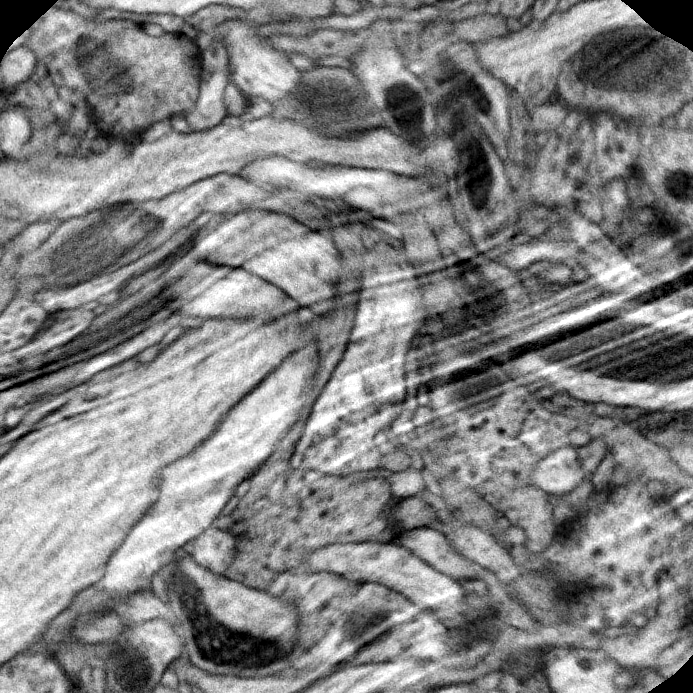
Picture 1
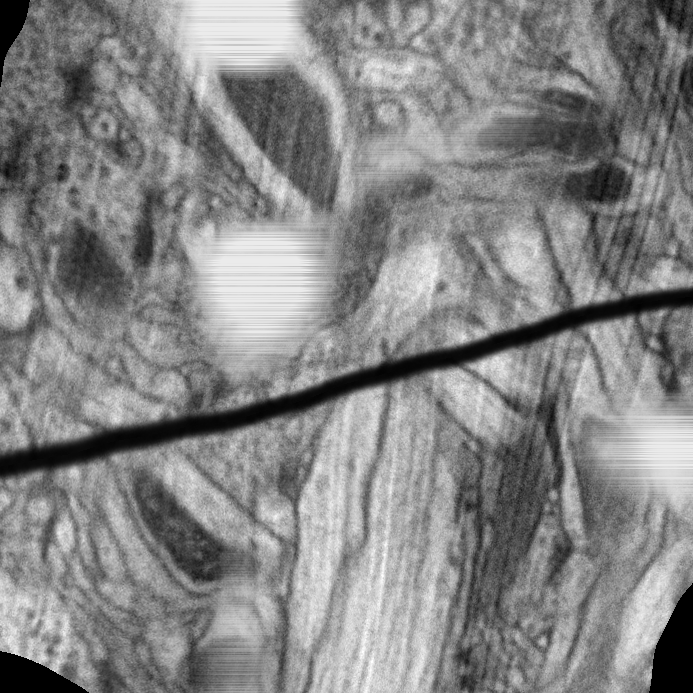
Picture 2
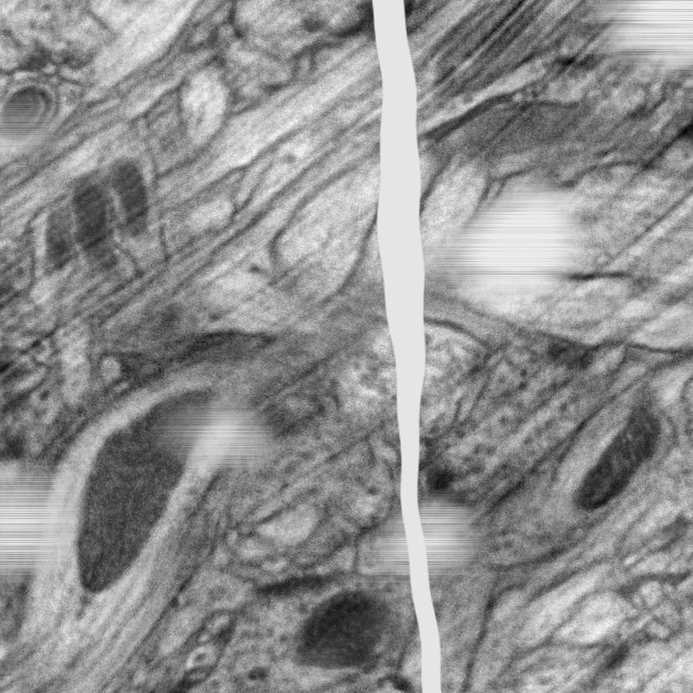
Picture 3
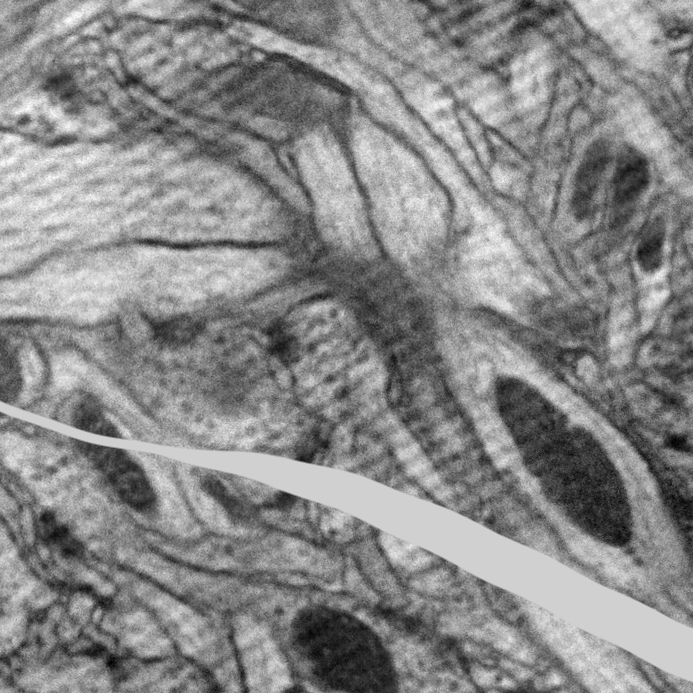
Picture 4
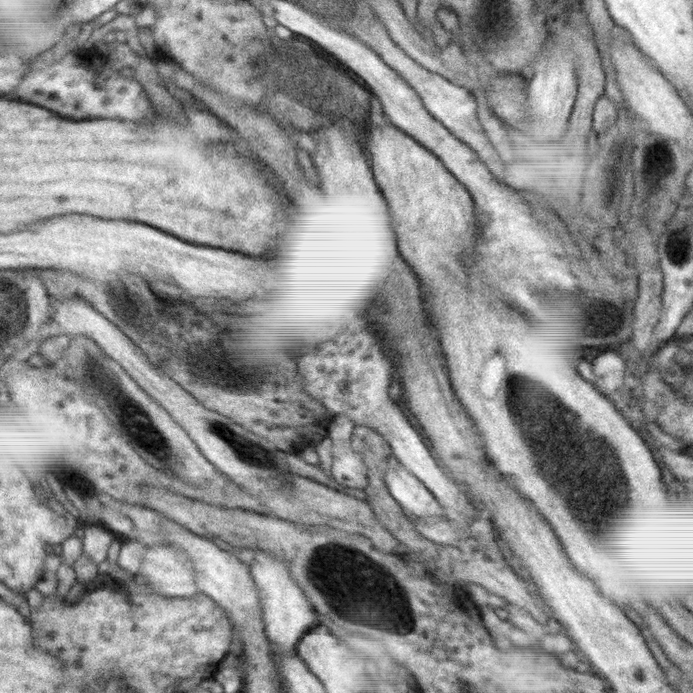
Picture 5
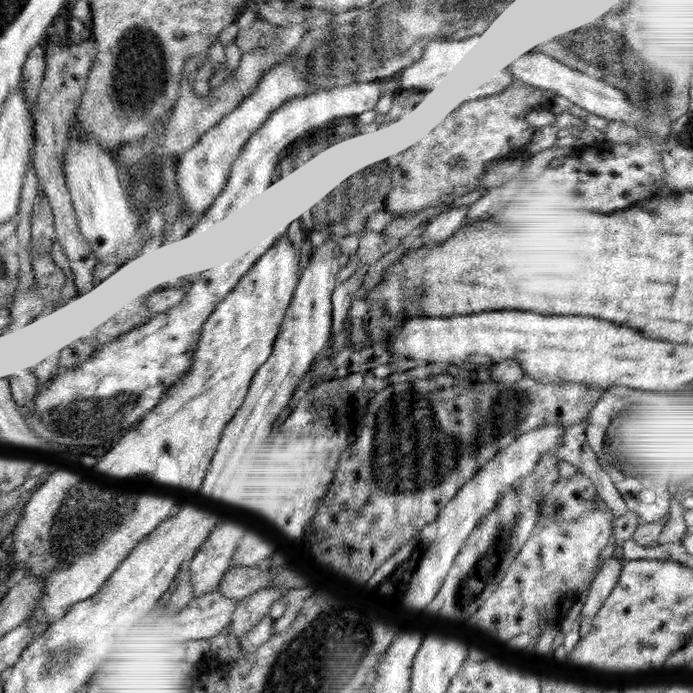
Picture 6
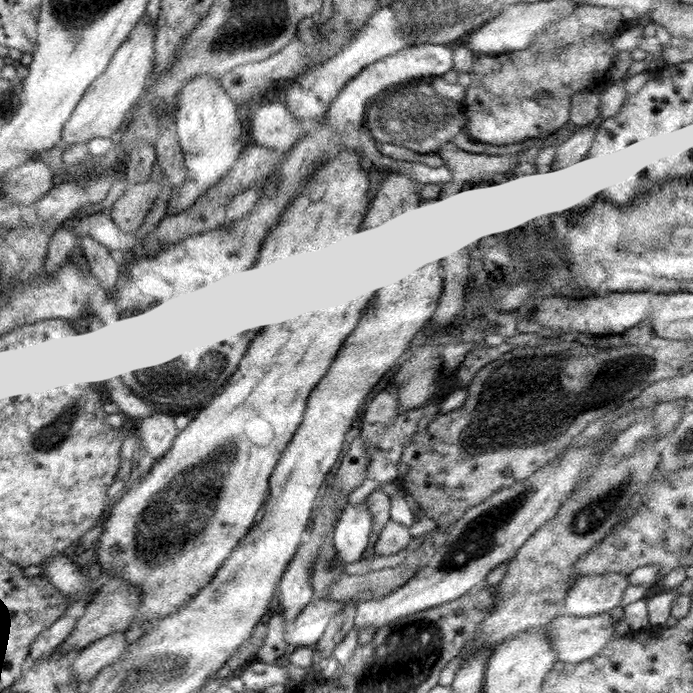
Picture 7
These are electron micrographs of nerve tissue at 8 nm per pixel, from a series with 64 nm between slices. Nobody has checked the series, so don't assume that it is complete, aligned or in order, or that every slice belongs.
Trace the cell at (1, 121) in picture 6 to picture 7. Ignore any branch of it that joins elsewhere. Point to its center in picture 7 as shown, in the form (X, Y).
(100, 115)

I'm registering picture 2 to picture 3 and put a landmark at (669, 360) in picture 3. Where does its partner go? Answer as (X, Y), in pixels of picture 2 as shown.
(280, 591)

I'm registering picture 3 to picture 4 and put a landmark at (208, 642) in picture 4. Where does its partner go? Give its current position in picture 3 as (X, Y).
(510, 635)

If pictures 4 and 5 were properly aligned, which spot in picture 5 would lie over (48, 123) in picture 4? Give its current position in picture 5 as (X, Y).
(77, 100)

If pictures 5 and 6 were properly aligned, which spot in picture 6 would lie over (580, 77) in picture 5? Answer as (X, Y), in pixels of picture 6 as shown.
(58, 161)

